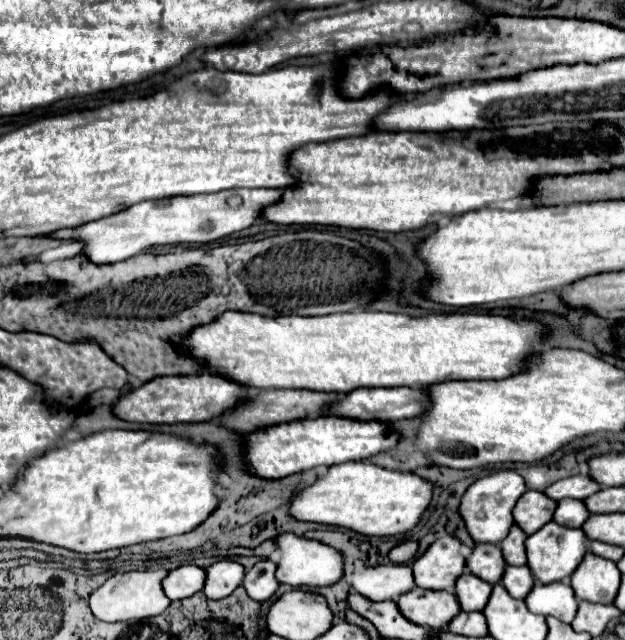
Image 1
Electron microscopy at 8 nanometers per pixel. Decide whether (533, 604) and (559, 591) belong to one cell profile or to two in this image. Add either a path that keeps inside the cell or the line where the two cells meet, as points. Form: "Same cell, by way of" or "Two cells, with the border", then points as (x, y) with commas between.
Same cell, by way of (546, 599)

